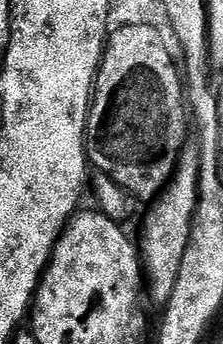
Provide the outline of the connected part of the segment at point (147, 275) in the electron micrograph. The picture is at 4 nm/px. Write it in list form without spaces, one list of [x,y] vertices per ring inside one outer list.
[[[187,148],[182,151],[182,157],[178,159],[178,166],[174,175],[166,185],[165,190],[153,199],[150,211],[146,214],[146,227],[142,230],[142,242],[140,238],[140,257],[144,263],[144,282],[148,287],[148,294],[155,298],[159,304],[170,301],[172,292],[176,288],[176,280],[180,280],[180,266],[184,264],[184,254],[188,252],[190,233],[194,228],[194,217],[198,212],[198,181],[202,176],[202,159],[197,149]]]

